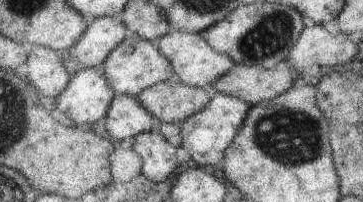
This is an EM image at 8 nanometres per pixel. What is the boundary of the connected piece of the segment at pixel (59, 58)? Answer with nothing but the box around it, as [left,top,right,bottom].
[26,47,74,99]

